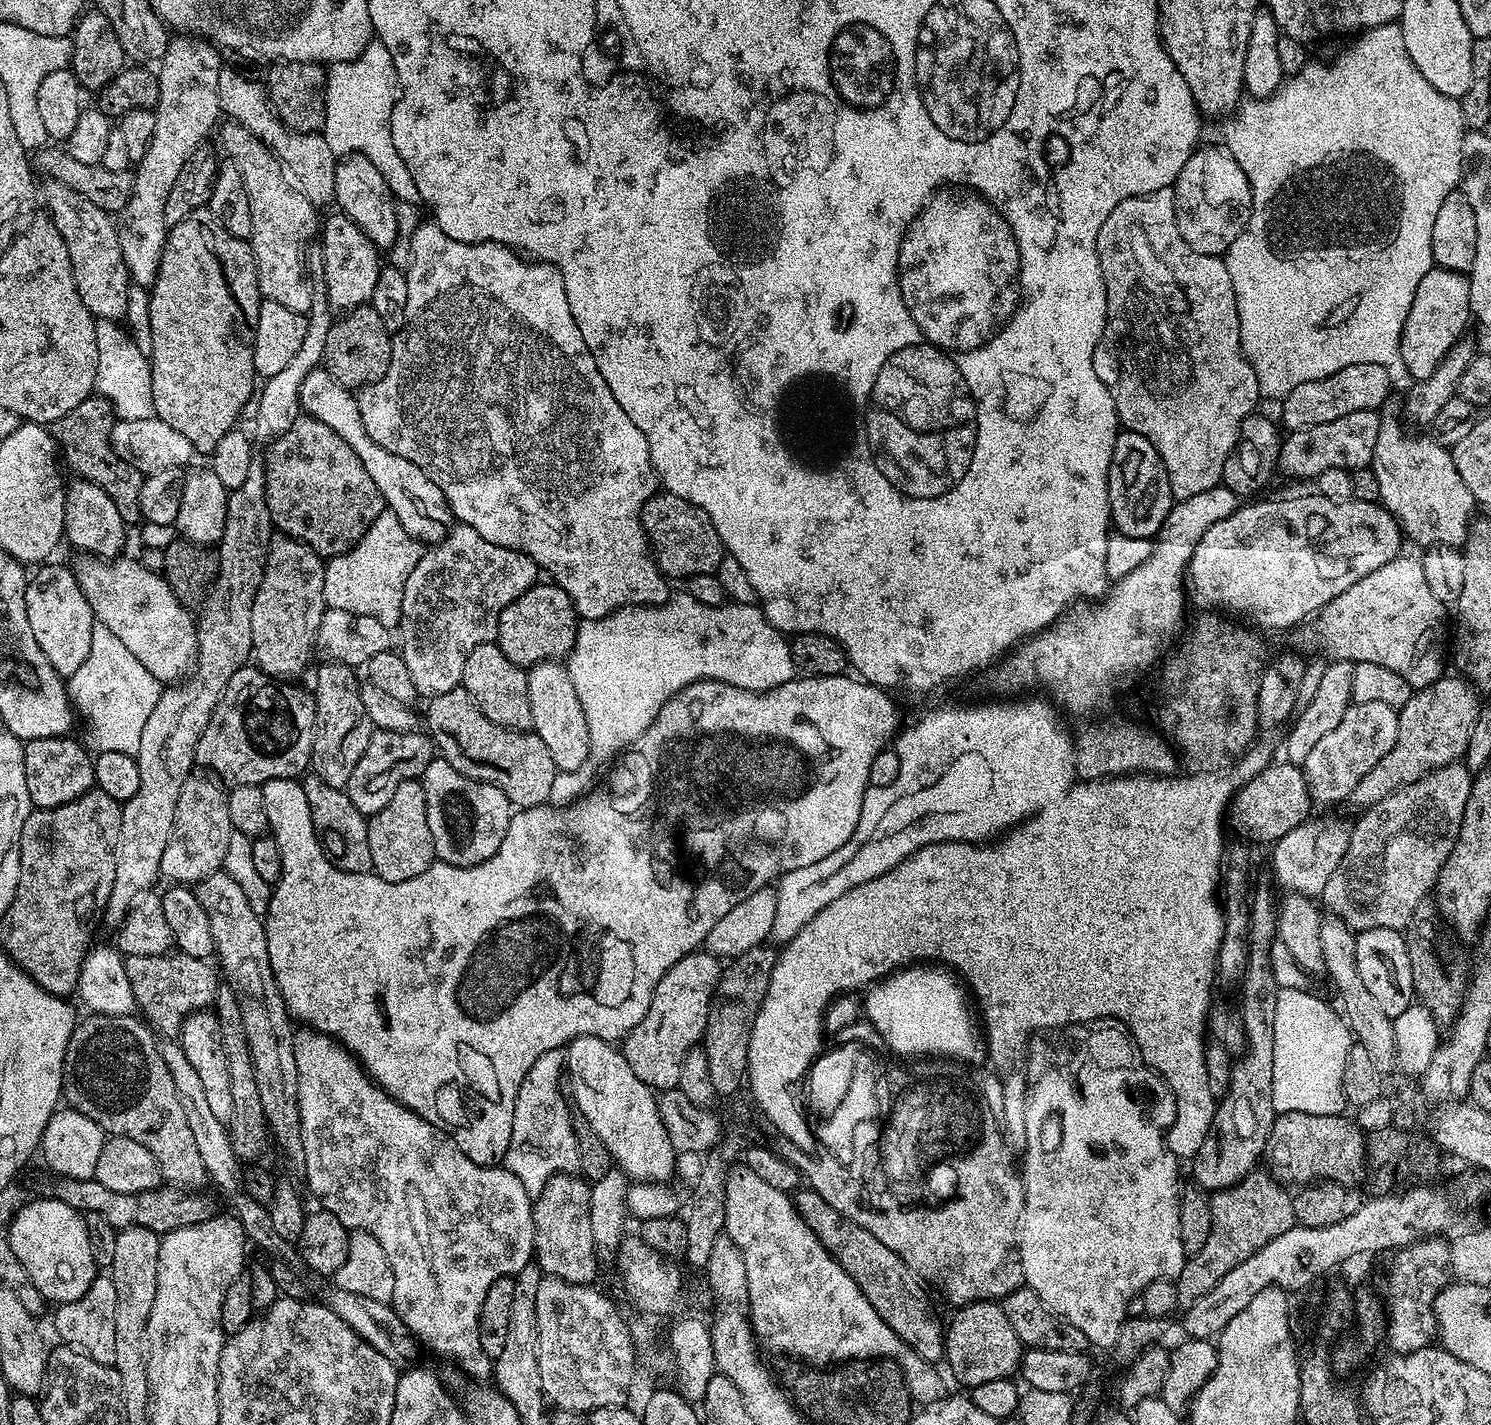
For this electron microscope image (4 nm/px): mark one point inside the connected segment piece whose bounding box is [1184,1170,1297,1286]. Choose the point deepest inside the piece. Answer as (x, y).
(1254, 1211)

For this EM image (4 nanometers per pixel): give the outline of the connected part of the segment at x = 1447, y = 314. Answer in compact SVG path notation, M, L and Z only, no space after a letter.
M1434 266L1422 282L1418 282L1418 294L1414 294L1414 302L1410 302L1410 314L1406 314L1406 326L1400 339L1399 363L1404 364L1413 381L1429 378L1438 369L1447 352L1465 335L1467 324L1470 324L1467 275Z

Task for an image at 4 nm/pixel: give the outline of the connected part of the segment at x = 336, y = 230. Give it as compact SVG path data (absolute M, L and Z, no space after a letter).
M337 214L330 217L325 224L323 221L319 240L318 248L324 259L322 277L326 294L329 296L329 306L337 313L343 314L369 303L382 267L381 253L370 238L348 216Z

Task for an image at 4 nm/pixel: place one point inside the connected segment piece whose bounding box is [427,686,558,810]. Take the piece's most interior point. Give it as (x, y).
(524, 770)

